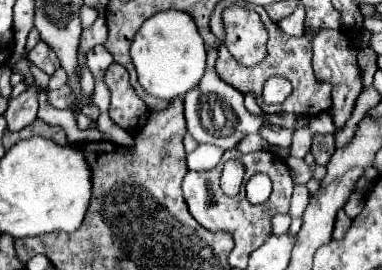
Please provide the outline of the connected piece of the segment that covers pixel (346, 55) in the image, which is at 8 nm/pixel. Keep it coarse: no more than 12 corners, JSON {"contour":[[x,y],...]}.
{"contour":[[340,30],[312,32],[312,66],[332,90],[340,130],[362,92],[358,50]]}

